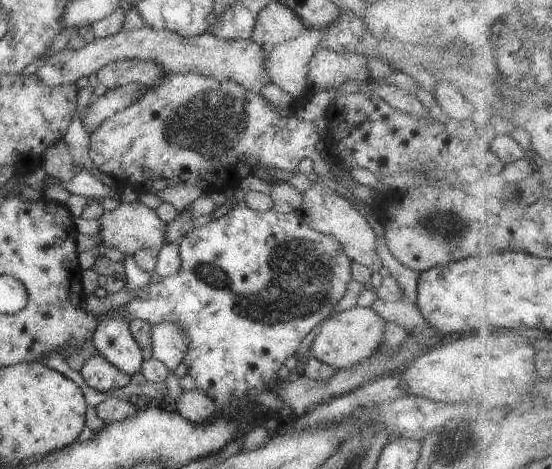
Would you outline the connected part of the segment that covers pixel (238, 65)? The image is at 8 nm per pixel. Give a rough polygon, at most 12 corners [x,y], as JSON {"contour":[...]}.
{"contour":[[121,28],[42,60],[47,87],[120,59],[152,59],[254,93],[270,82],[252,40]]}

